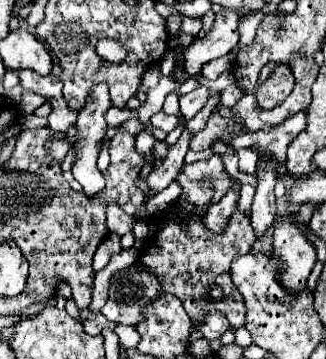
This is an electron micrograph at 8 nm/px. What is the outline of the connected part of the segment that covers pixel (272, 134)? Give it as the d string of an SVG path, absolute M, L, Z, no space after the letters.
M299 111L295 115L291 115L287 121L283 121L277 127L271 129L263 129L257 133L245 133L245 135L237 135L229 141L229 145L233 145L235 149L241 147L255 147L259 153L261 151L271 151L271 155L275 155L277 159L285 159L285 151L287 147L293 143L293 139L305 131L307 125L307 111Z

